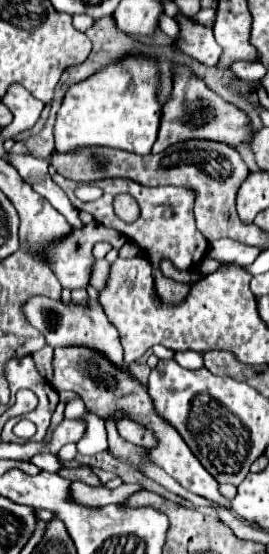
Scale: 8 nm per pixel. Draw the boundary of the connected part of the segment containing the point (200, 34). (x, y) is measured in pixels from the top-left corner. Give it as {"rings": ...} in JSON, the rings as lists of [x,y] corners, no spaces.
{"rings":[[[179,16],[177,22],[181,28],[181,40],[177,42],[177,46],[181,48],[181,52],[205,66],[215,66],[221,56],[221,48],[213,38],[213,30],[195,24],[185,16]]]}

